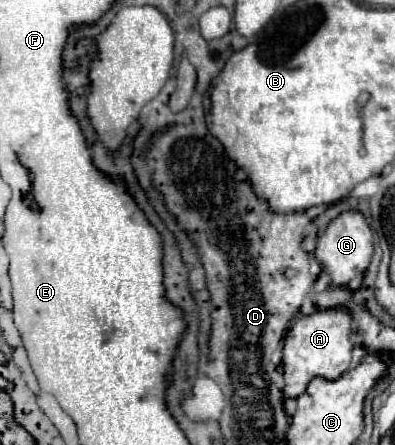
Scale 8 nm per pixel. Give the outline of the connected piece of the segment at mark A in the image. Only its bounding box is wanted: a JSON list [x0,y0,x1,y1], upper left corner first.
[283,310,353,400]

